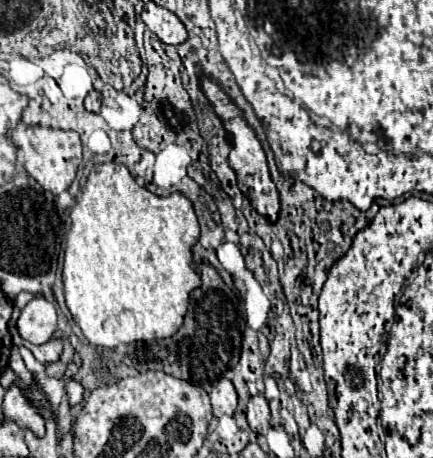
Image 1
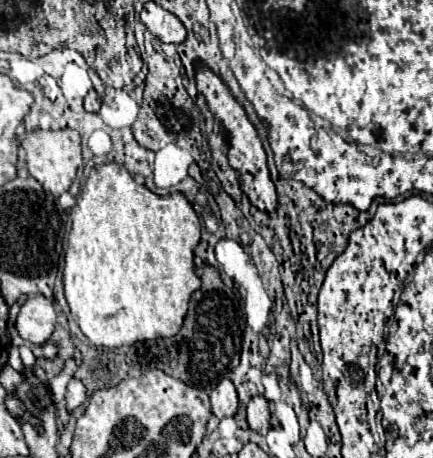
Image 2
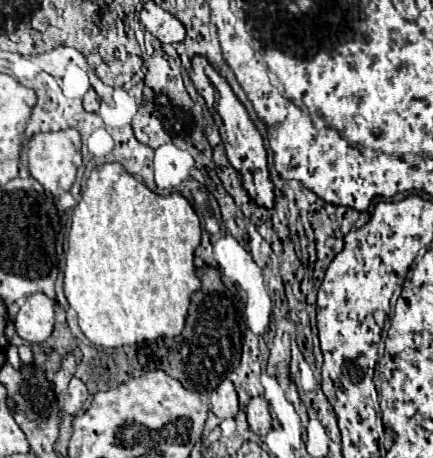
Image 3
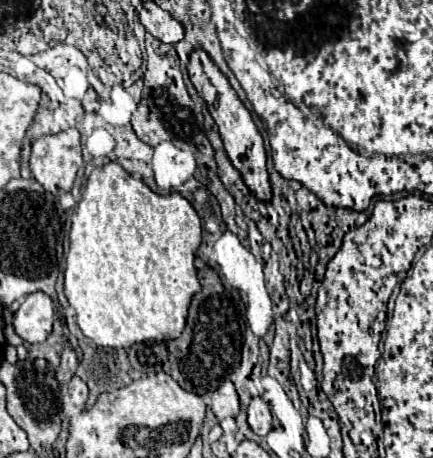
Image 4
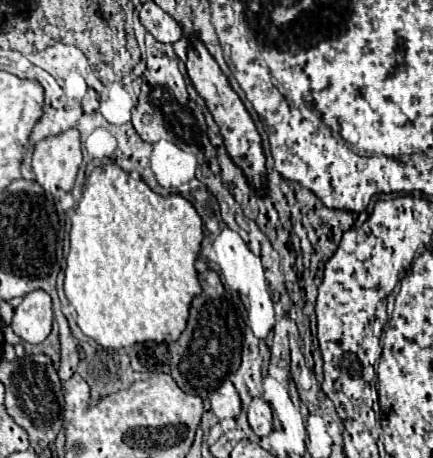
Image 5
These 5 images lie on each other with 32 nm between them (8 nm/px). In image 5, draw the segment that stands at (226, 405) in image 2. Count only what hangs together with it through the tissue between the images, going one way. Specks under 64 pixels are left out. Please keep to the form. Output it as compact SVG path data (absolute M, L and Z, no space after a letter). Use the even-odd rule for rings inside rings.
M226 380L216 392L210 394L212 412L222 418L236 418L240 414L240 396L230 380Z

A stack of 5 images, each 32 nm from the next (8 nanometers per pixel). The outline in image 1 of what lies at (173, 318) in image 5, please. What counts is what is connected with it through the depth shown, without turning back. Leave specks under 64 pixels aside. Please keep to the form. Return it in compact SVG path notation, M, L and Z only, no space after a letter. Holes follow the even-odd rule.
M108 162L96 164L90 170L70 218L72 228L62 270L64 292L70 314L90 344L116 348L138 340L149 344L174 336L182 326L190 292L200 286L200 276L192 268L192 246L200 238L200 226L192 202L180 192L156 196L148 188L138 186L124 164Z

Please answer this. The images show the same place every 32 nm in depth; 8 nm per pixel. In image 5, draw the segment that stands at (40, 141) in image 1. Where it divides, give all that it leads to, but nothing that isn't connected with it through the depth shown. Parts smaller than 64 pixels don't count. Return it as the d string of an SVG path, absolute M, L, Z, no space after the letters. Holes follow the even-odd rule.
M76 128L50 136L34 148L32 170L36 174L36 182L54 198L62 198L72 190L80 164L82 152Z

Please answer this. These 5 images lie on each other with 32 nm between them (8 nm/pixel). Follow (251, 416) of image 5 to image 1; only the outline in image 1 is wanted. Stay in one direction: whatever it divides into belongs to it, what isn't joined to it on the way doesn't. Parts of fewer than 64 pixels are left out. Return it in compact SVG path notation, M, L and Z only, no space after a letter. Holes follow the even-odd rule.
M264 396L250 398L246 406L246 418L250 428L258 434L266 434L270 428L269 402Z

